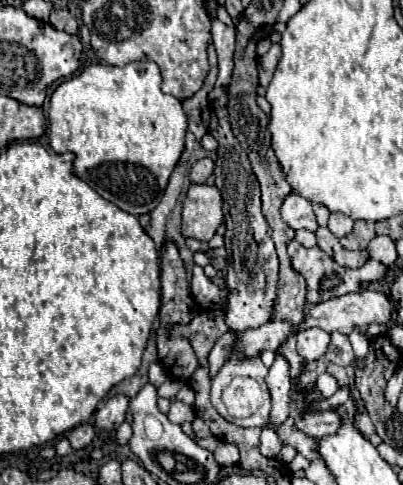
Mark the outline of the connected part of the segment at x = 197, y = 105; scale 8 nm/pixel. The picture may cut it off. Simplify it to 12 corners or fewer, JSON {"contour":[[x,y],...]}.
{"contour":[[209,42],[209,76],[195,96],[183,100],[189,132],[201,140],[209,130],[207,96],[217,80],[217,54]]}

